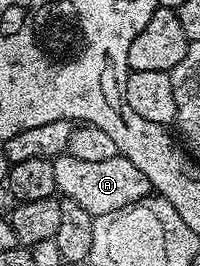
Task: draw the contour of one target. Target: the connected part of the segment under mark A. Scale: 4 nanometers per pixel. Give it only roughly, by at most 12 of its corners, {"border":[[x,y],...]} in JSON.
{"border":[[52,159],[57,194],[94,218],[143,202],[131,160]]}

